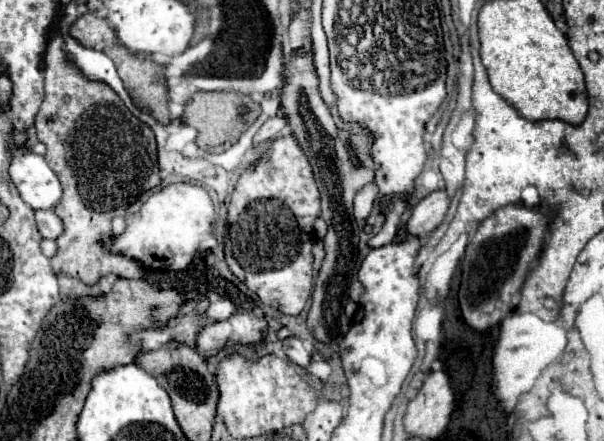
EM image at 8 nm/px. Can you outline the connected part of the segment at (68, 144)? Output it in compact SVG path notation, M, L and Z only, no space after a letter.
M54 39L48 43L44 73L46 73L46 89L44 89L42 107L36 115L36 133L38 139L46 145L46 155L44 155L46 163L62 183L62 197L54 207L54 213L64 223L64 231L56 239L58 251L50 259L50 265L56 275L76 277L86 285L96 285L100 277L110 273L126 279L140 279L144 277L144 269L142 265L138 265L138 261L130 261L128 257L106 253L106 249L102 249L98 241L112 235L110 223L116 215L124 215L126 209L142 193L160 185L154 133L148 127L144 127L122 105L120 97L108 85L86 81L78 73L78 69L74 69L74 65L66 61L66 55L62 53L62 39Z

